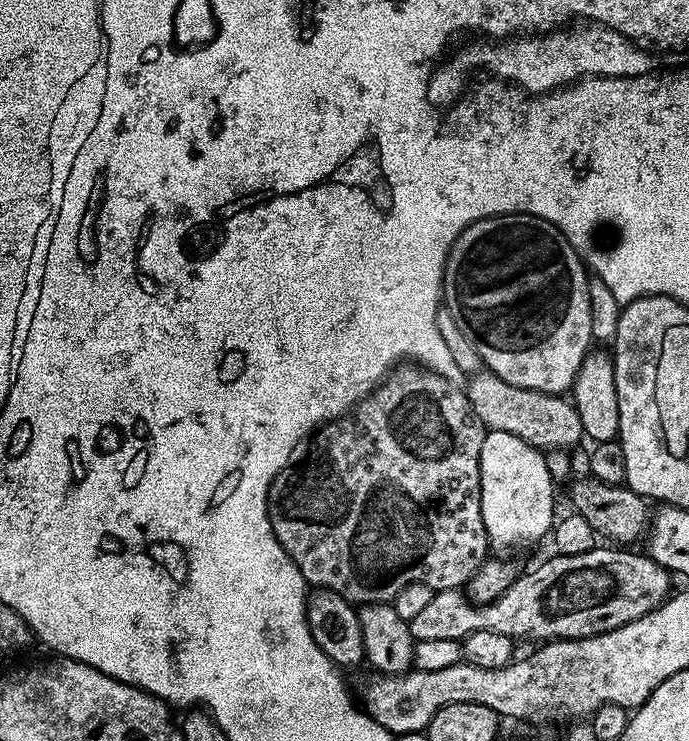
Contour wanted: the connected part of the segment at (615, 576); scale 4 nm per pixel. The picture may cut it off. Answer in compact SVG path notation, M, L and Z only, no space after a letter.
M597 546L586 554L552 554L549 560L544 560L537 568L530 569L525 576L517 575L509 588L488 604L475 603L463 591L455 588L433 591L430 602L410 621L413 641L426 642L441 638L463 641L464 637L474 630L494 630L517 641L581 640L583 636L597 636L626 622L642 618L668 599L668 569L654 562L647 554L639 556L638 553L632 552L636 550L625 550L620 546L604 547L608 548Z

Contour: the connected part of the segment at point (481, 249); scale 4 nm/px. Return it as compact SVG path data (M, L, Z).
M521 212L502 214L501 216L482 218L470 226L466 226L462 230L462 234L458 234L458 238L448 255L448 261L444 264L442 304L448 309L449 314L454 318L454 322L458 322L458 330L462 330L462 334L466 334L466 338L470 338L470 342L474 342L474 350L478 350L483 367L487 371L494 373L506 382L510 382L510 386L522 386L526 390L564 394L571 389L585 356L594 344L590 326L589 281L590 276L586 271L584 261L570 246L568 239L553 224L537 216L522 214Z

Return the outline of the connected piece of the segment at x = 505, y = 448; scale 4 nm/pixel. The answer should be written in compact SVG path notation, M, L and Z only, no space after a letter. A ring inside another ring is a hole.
M489 431L482 442L480 459L480 501L482 502L482 522L488 535L488 547L497 557L508 558L511 552L520 552L540 539L547 537L554 527L552 516L552 489L554 483L546 468L544 452L522 442L514 434Z

